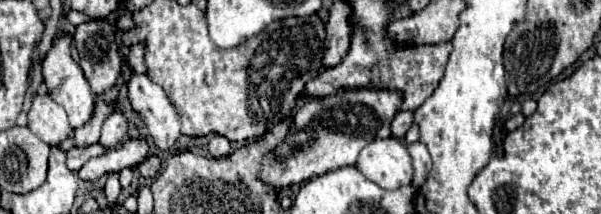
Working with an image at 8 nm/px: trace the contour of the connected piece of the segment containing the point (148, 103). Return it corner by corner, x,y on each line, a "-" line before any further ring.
132,74
128,82
128,100
148,126
154,144
160,150
172,148
180,136
180,122
166,92
154,84
148,74

